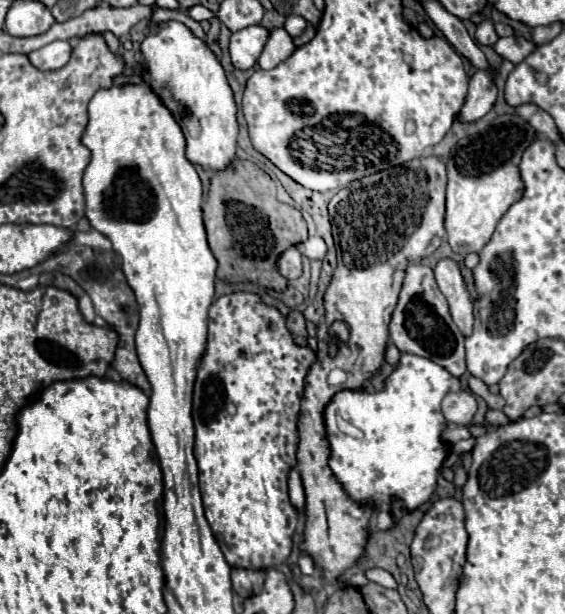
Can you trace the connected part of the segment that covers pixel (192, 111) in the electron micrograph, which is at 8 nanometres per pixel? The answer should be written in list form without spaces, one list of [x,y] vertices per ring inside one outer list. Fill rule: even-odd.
[[[169,21],[157,27],[143,43],[141,51],[151,73],[151,87],[175,115],[187,139],[185,157],[205,171],[217,173],[227,169],[237,151],[237,119],[233,91],[225,71],[211,49],[197,39],[183,23]]]

